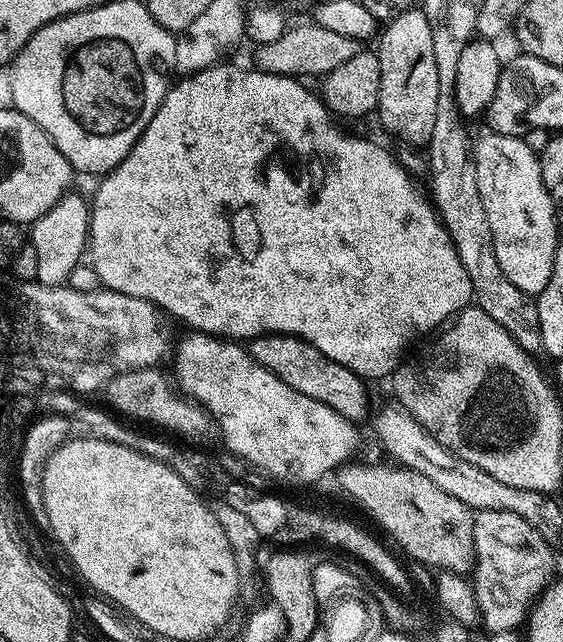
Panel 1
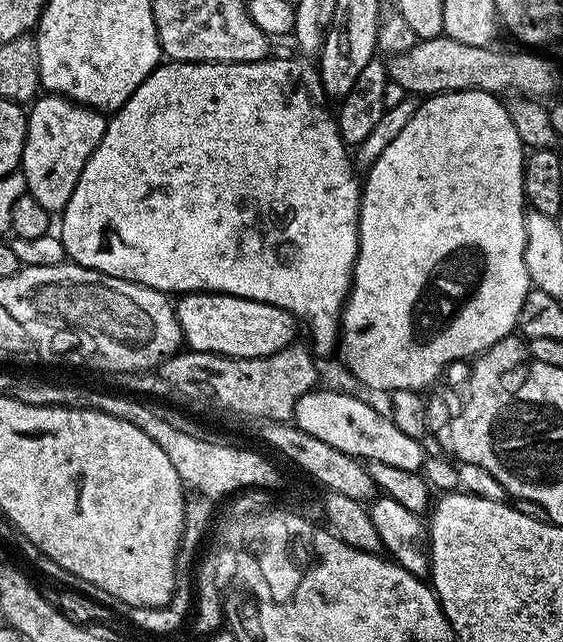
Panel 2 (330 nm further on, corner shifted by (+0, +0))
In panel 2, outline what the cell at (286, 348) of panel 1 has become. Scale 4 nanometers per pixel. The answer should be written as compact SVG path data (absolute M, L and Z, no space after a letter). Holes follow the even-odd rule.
M185 292L175 301L174 307L184 344L194 352L213 352L234 358L262 358L272 356L297 339L296 317L266 302L254 302L250 298L221 292Z

